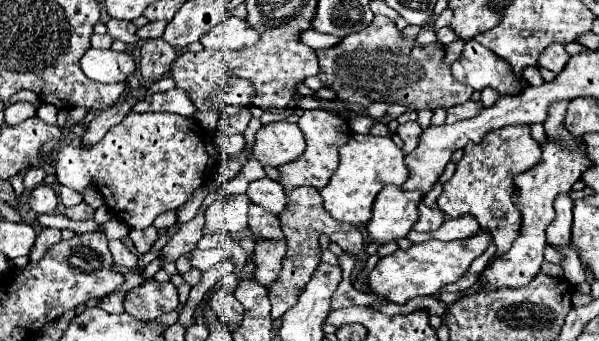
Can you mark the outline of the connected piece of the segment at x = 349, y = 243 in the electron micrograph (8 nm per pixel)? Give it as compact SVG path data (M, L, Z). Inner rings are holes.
M298 186L298 188L292 188L288 192L288 204L286 204L286 210L282 212L282 216L280 216L280 228L286 234L288 252L282 260L282 270L278 274L278 282L268 288L268 296L270 296L270 302L272 302L272 312L270 312L272 320L278 320L288 308L292 308L298 302L298 298L304 292L312 272L322 262L320 242L318 242L320 236L328 236L330 242L340 244L342 250L352 254L352 256L358 256L364 250L362 232L356 226L332 220L332 216L328 216L326 208L322 206L320 192L312 186Z

